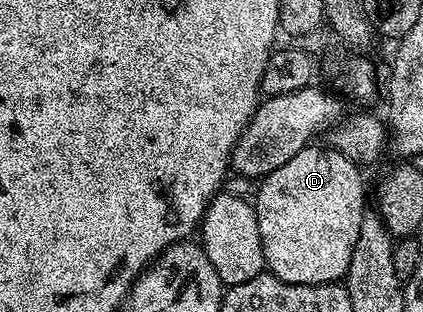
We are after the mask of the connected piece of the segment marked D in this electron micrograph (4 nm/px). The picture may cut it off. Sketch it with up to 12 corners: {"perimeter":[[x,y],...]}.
{"perimeter":[[317,143],[275,167],[255,208],[265,269],[348,274],[362,170]]}

